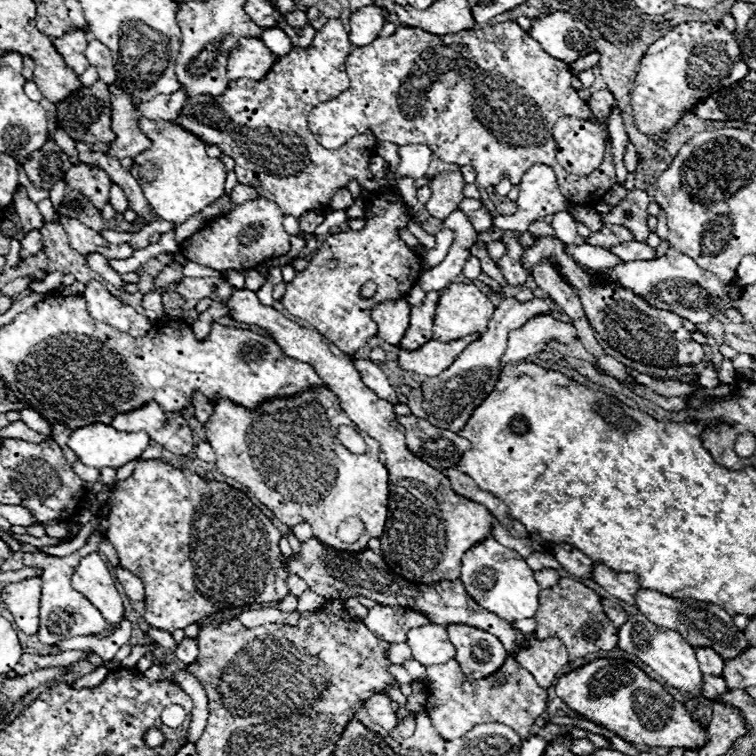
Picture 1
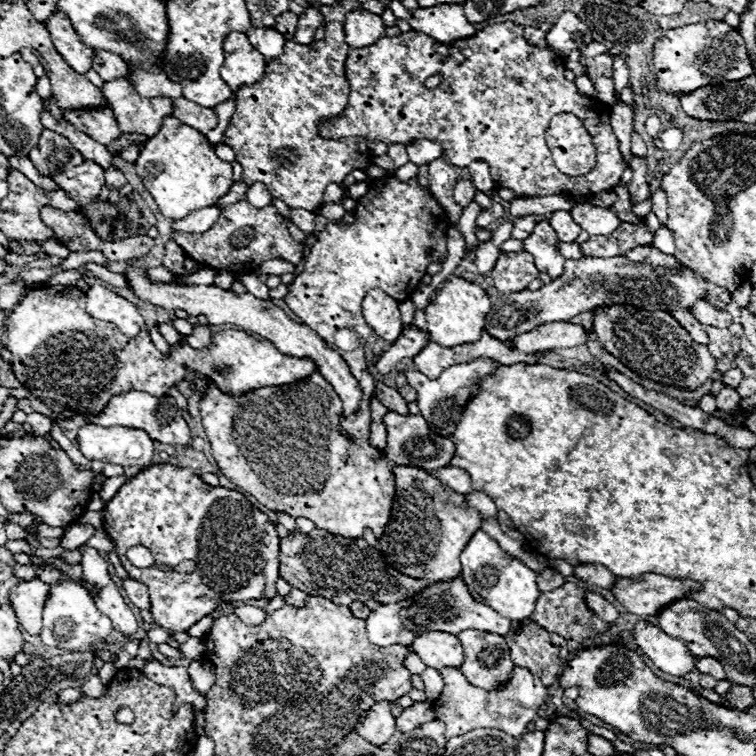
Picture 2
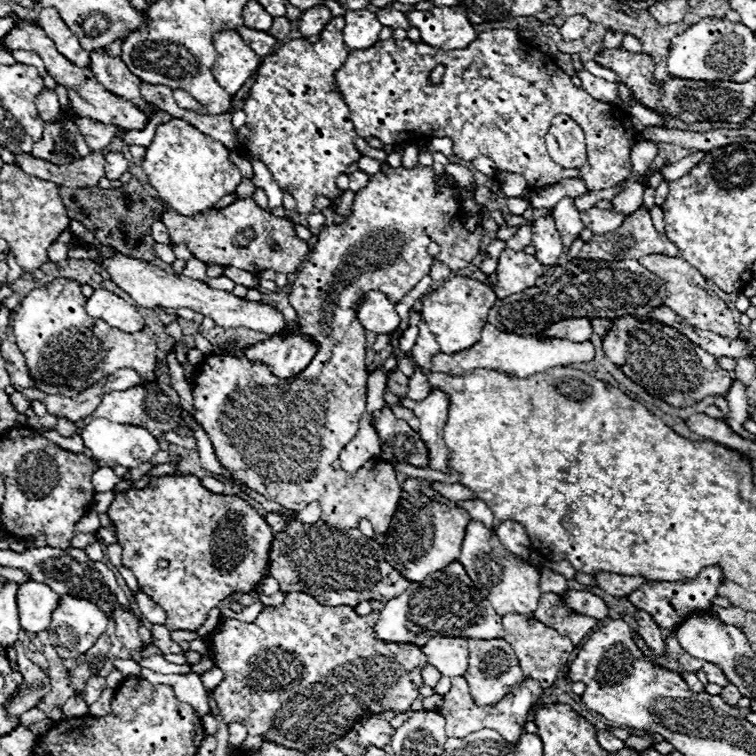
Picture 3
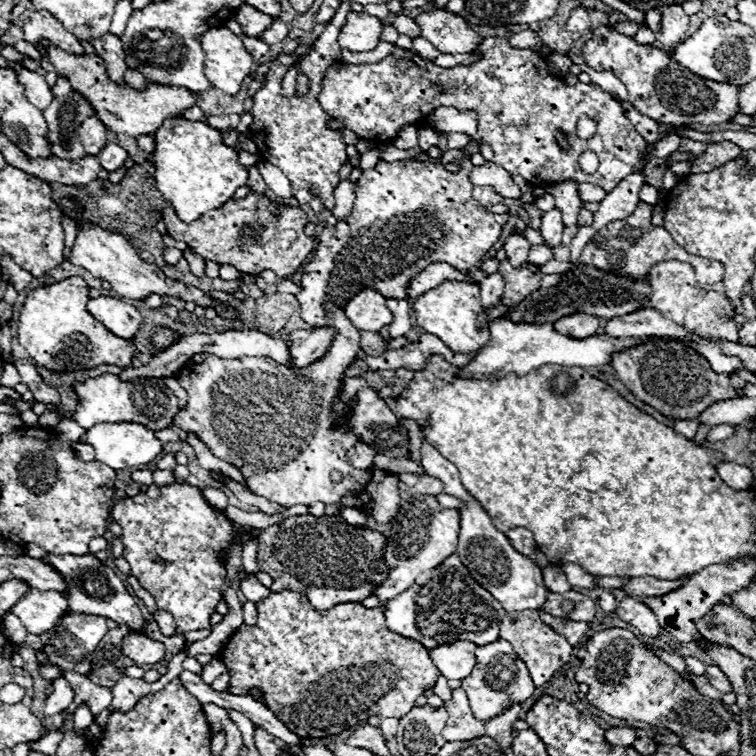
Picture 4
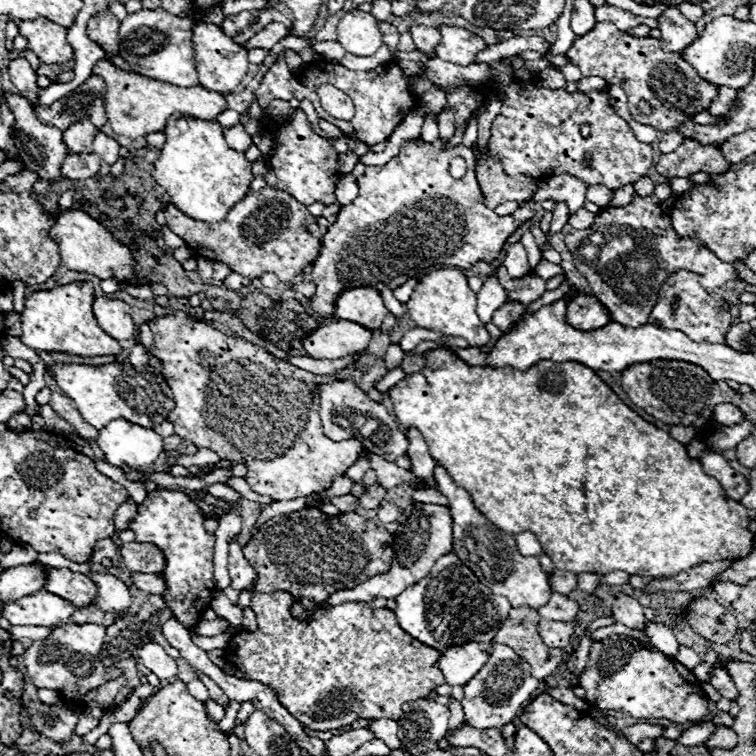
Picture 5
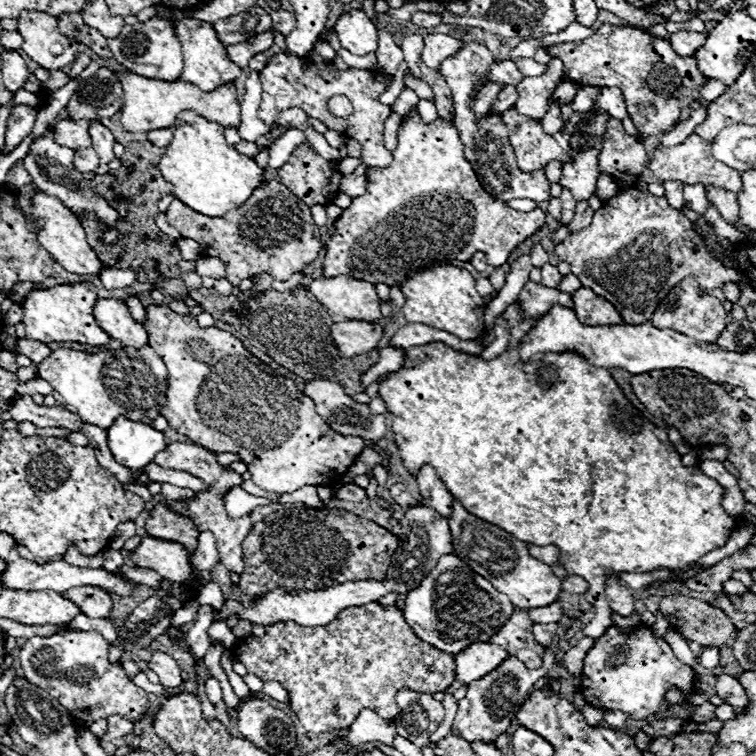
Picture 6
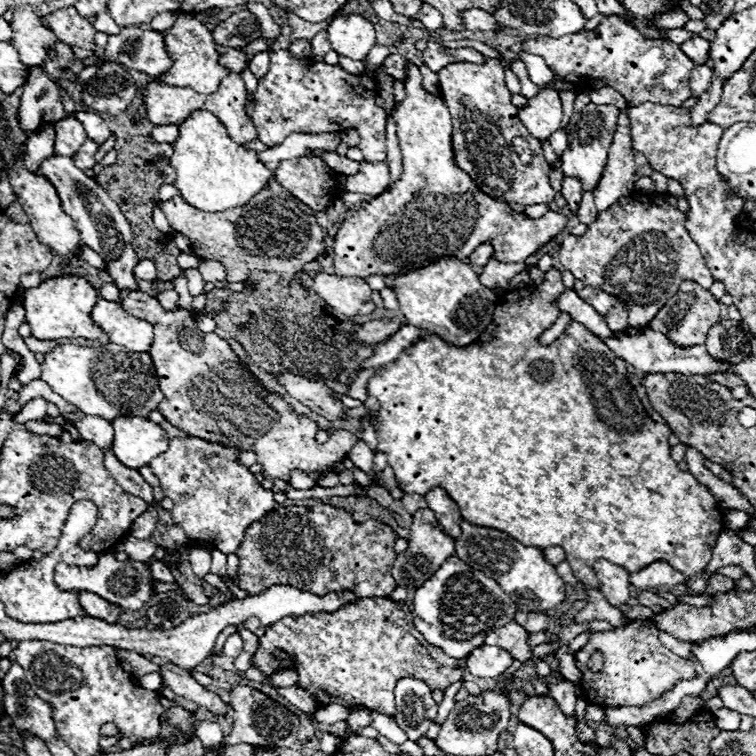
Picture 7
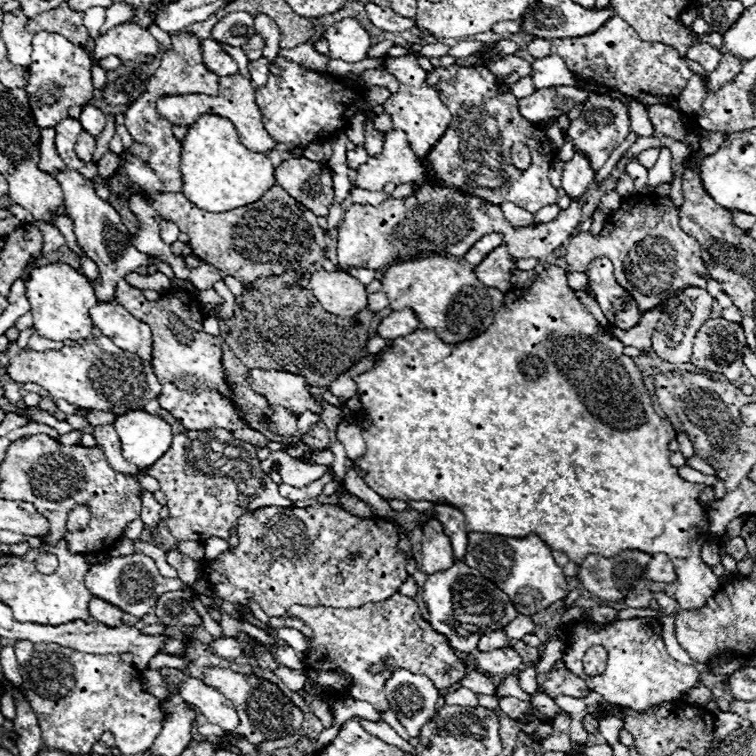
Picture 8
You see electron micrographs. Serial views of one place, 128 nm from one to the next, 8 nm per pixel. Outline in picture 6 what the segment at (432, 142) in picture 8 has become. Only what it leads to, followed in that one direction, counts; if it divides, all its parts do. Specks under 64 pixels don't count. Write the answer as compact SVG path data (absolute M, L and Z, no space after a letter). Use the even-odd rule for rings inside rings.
M412 110L402 118L398 128L398 148L392 152L392 158L394 160L390 166L368 168L368 192L354 198L334 222L334 230L326 242L322 266L324 278L352 276L372 284L382 282L386 286L396 286L410 276L440 264L450 264L454 260L470 262L476 252L484 252L490 266L502 266L506 264L508 254L522 240L534 234L548 218L540 208L532 212L518 212L508 208L504 202L494 200L482 188L472 164L466 160L458 130L452 122L438 118L432 124L424 124L418 116L418 110Z

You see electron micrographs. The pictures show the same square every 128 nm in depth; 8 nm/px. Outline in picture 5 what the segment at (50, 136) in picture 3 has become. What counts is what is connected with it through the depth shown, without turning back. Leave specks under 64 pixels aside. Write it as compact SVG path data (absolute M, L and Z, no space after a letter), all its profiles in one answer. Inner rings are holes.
M90 76L82 86L78 86L78 90L62 96L50 106L38 106L36 116L42 124L56 126L62 132L84 118L100 128L106 122L102 92L104 92L102 78Z

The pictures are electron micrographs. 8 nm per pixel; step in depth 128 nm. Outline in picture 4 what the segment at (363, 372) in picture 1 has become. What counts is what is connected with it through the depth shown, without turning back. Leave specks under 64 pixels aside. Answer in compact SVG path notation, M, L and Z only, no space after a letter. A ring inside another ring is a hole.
M398 418L398 422L402 422L402 426L406 426L406 430L408 430L410 458L420 460L420 446L422 446L422 430L420 430L420 426L410 418Z

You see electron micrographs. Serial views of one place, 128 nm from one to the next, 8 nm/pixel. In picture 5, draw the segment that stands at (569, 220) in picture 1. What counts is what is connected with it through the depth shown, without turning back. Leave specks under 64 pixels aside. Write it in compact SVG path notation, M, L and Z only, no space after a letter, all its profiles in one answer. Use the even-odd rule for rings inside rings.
M562 174L558 178L542 180L530 202L544 202L550 198L554 202L564 202L568 206L568 214L574 214L578 208L584 206L586 190L588 190L586 182L570 178L570 174Z

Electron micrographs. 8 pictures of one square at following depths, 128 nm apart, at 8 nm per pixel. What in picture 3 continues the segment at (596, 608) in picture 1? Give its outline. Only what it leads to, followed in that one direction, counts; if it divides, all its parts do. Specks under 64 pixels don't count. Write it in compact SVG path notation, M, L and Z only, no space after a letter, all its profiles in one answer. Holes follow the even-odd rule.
M542 594L538 608L534 610L534 618L538 622L558 630L558 634L568 636L574 646L578 646L586 636L590 636L598 628L596 618L586 618L576 614L574 610L564 606L564 594Z

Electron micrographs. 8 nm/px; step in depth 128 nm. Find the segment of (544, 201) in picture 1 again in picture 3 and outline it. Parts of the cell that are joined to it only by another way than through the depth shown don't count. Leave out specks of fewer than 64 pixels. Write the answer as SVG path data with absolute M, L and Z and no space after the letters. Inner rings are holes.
M520 226L518 232L506 240L506 246L510 246L512 250L524 250L524 246L528 246L532 242L532 228L530 226Z

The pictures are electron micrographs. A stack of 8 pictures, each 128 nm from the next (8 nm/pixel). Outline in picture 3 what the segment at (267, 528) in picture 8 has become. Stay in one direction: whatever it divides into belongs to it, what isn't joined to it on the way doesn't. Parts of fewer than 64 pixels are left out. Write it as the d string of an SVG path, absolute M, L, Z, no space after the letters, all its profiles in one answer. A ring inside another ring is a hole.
M292 520L284 532L274 534L270 576L278 580L282 592L308 592L326 606L344 604L352 608L362 600L388 602L412 584L386 564L382 546L366 538L358 528L338 530L320 520L312 526Z

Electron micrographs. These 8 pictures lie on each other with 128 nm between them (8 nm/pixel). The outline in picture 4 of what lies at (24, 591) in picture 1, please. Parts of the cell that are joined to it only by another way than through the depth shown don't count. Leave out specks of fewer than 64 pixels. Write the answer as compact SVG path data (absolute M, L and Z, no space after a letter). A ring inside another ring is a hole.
M30 588L14 606L12 614L22 620L30 634L44 634L54 628L64 612L68 610L68 602L62 594L50 594L50 590Z

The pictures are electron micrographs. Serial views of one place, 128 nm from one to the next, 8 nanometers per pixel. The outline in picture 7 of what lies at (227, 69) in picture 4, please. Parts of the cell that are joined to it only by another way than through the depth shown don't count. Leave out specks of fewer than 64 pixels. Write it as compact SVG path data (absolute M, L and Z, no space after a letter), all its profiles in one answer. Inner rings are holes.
M180 16L178 22L170 30L166 30L166 44L168 52L174 56L174 66L162 78L158 78L164 84L192 86L202 94L212 94L218 90L220 80L230 74L230 70L226 70L226 66L222 66L218 60L220 56L216 52L216 42L212 38L212 32L192 16Z

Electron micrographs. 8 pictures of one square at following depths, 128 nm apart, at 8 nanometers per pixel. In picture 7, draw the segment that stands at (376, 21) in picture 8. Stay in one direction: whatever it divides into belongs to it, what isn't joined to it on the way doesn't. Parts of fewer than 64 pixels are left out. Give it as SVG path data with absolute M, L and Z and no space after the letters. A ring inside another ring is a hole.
M422 4L422 10L418 12L416 20L420 20L426 30L438 30L438 28L442 28L442 16L440 16L440 12L434 6L430 6L430 4Z

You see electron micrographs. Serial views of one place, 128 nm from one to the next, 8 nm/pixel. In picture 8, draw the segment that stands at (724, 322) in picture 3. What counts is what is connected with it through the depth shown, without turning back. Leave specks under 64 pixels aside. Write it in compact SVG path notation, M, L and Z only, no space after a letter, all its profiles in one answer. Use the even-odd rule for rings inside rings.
M688 286L672 302L668 302L668 306L666 306L666 310L662 310L660 320L656 324L656 330L652 334L652 348L654 348L654 352L662 360L668 360L672 364L688 362L690 354L692 354L692 344L694 344L696 332L702 326L702 322L706 322L710 318L712 304L714 304L714 298L704 288L698 288L698 286Z

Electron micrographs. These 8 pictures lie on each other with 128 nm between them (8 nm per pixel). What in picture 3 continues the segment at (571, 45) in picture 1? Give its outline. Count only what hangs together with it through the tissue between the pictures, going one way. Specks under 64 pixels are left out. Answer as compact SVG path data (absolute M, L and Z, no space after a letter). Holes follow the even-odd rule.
M574 14L570 18L564 20L562 28L560 28L560 36L570 42L570 40L580 40L590 28L590 22L582 16L582 14Z

